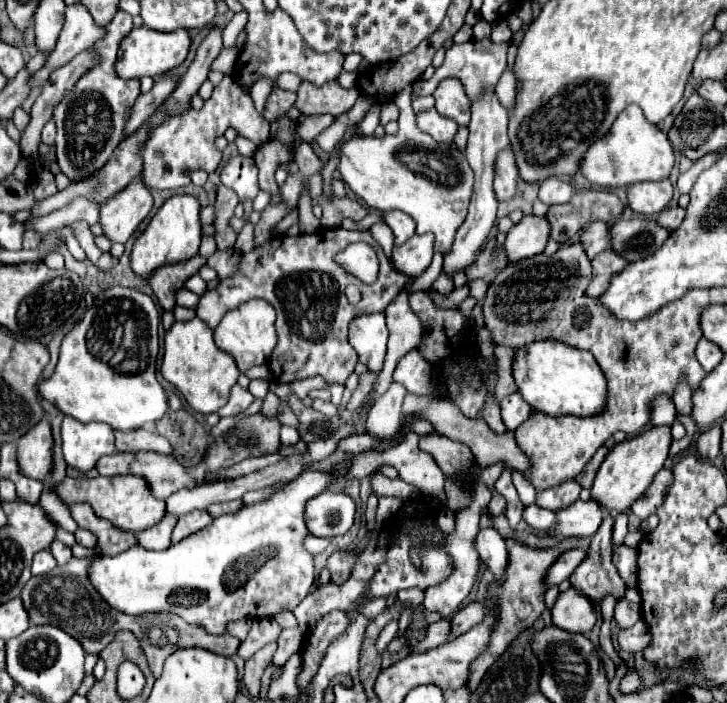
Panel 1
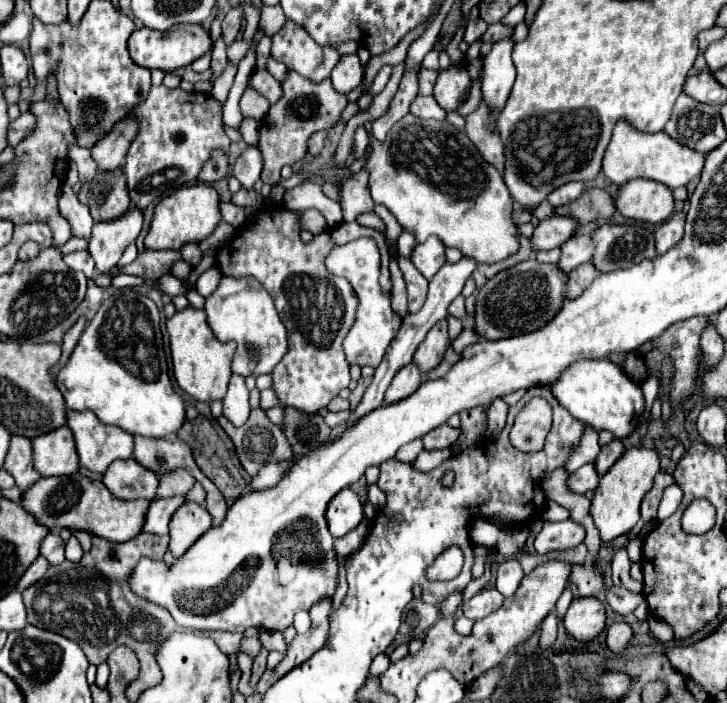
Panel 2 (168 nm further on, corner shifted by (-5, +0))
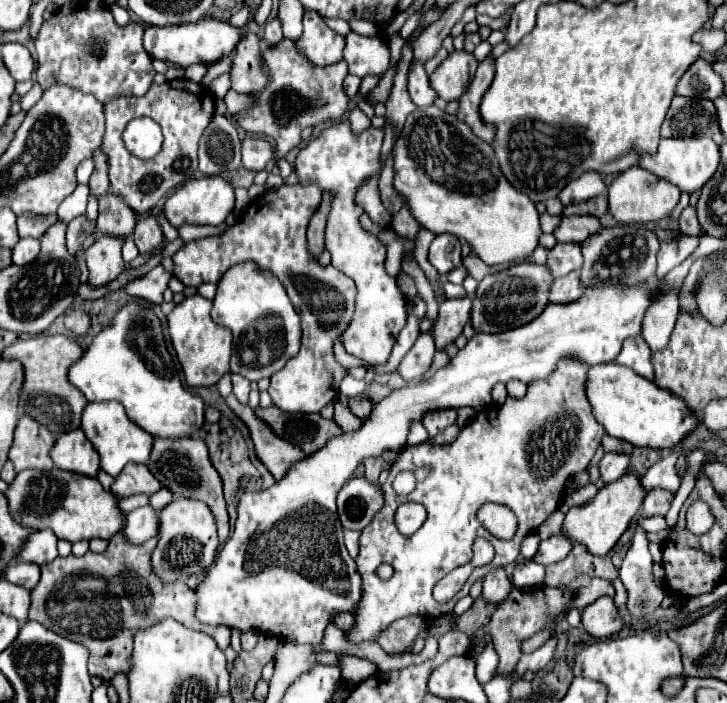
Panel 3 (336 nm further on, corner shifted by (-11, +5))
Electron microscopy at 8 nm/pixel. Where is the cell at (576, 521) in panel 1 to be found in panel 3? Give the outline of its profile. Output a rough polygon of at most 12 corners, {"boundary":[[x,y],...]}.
{"boundary":[[552,535],[540,543],[536,563],[552,565],[572,549],[572,541]]}

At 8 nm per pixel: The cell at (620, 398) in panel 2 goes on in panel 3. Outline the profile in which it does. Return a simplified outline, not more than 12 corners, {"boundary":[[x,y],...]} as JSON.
{"boundary":[[618,363],[590,367],[606,433],[672,449],[700,425],[678,395]]}

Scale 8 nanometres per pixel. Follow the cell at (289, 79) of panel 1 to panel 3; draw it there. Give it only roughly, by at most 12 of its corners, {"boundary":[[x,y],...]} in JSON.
{"boundary":[[272,17],[264,27],[264,43],[276,45],[282,39],[282,25]]}

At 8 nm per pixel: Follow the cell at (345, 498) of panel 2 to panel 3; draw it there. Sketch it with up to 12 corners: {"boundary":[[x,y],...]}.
{"boundary":[[354,477],[338,493],[344,529],[364,529],[384,505],[382,487]]}

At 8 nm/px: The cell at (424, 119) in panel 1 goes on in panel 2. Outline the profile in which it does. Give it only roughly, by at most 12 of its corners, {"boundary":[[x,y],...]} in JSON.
{"boundary":[[416,96],[410,114],[446,120],[432,96]]}

